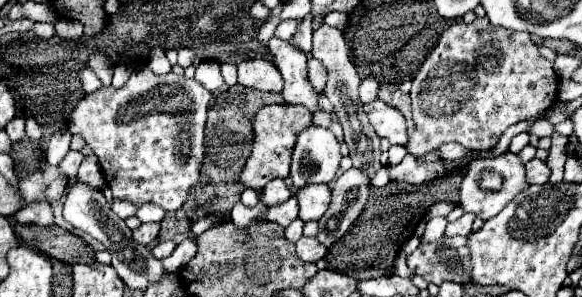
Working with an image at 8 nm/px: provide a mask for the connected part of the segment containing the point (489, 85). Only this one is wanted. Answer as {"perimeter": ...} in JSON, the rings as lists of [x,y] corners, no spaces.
{"perimeter":[[[487,17],[475,19],[473,23],[453,23],[443,31],[435,49],[425,57],[423,65],[419,65],[413,77],[411,99],[415,133],[411,133],[409,137],[407,151],[419,157],[429,151],[435,151],[441,143],[447,141],[461,143],[463,147],[475,151],[493,149],[507,127],[547,111],[557,101],[557,87],[559,81],[551,61],[539,55],[537,45],[527,33],[495,27],[489,23]]]}

